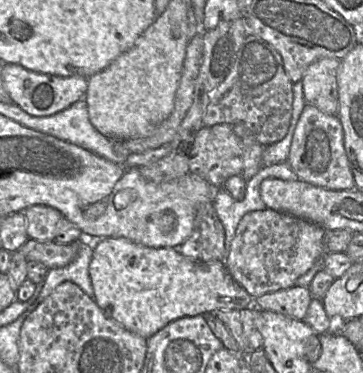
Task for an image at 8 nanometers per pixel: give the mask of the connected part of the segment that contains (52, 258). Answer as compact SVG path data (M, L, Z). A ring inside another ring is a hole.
M28 239L18 251L24 255L28 262L40 262L50 270L71 263L75 259L78 249L78 242L63 245Z

